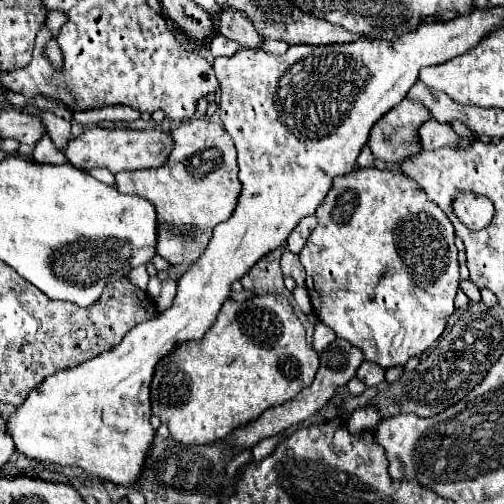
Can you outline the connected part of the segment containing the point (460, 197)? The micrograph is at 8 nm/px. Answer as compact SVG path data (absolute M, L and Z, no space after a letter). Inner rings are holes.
M459 192L453 198L453 212L467 228L481 230L481 228L487 228L487 224L493 218L493 202L487 196Z

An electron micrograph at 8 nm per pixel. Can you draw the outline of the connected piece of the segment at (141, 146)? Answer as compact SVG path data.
M89 128L79 138L73 138L69 146L63 150L69 162L81 170L91 168L107 168L111 172L121 170L141 170L141 168L159 168L167 162L173 148L173 138L169 132L159 128L147 130L127 130L127 128Z

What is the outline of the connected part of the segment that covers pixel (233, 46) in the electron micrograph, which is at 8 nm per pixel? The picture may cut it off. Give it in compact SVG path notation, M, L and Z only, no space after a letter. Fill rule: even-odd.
M215 34L211 38L211 54L217 58L217 56L233 56L235 52L241 49L241 46L233 40L227 40L225 36L221 34Z

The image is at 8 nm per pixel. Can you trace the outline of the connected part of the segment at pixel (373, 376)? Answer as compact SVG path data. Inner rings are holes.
M363 362L357 370L357 378L365 384L365 386L377 386L385 380L385 370L379 368L379 364L371 364L371 362Z

